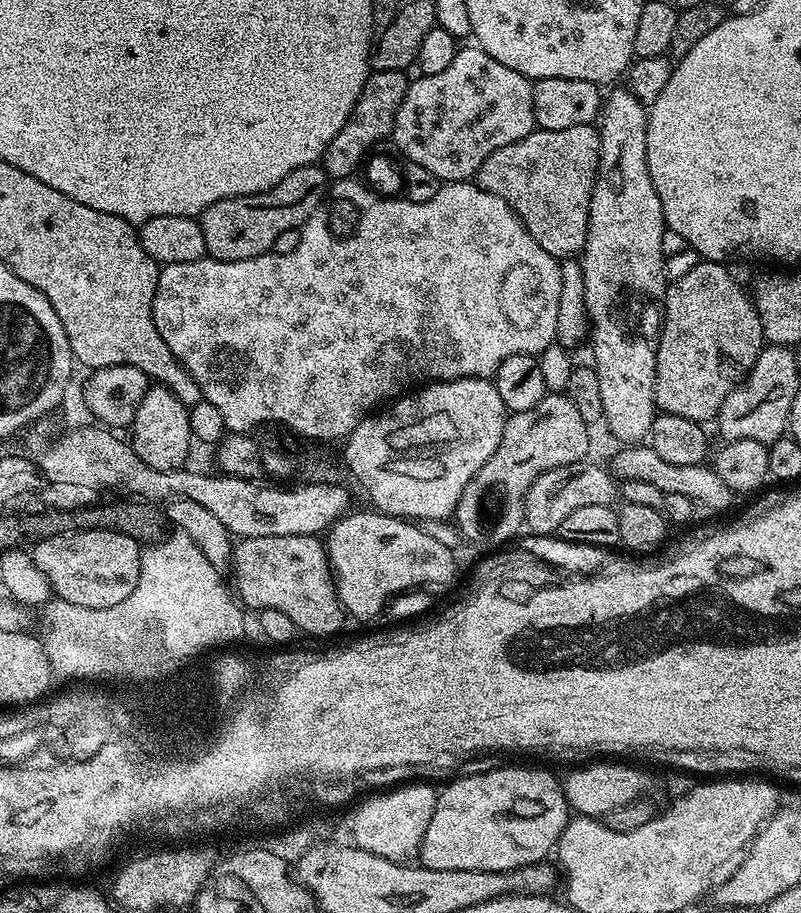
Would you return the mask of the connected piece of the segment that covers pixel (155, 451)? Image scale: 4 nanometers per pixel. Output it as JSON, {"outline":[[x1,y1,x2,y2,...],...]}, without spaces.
{"outline":[[153,383,146,390,142,403,138,406,138,414,134,414,134,422,130,426,130,443,136,456,146,462,154,470,174,472,185,467,188,460,188,451,194,447,189,405,180,401,173,392,163,384]]}

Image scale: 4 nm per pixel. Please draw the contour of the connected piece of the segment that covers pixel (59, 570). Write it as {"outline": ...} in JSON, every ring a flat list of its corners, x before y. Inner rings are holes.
{"outline":[[86,528,37,540,31,545,30,555,57,597,74,606,100,608,114,607,133,594,141,551,141,545,126,534,108,528]]}

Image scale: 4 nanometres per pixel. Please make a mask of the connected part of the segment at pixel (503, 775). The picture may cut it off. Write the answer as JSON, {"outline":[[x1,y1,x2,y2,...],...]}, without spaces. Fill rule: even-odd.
{"outline":[[492,768,489,772,476,772,473,776,464,776,461,780,456,780,453,784,448,784,443,789,439,789,434,814,426,826,426,834,420,843,418,860,421,865,430,870,490,870,491,872,509,872,515,868,521,868,527,864,539,864,545,859,544,856,553,851,557,840,560,839,562,830,568,825,570,819,570,809,568,799,564,797,564,790,561,781,556,780,552,772,547,772,544,768]]}

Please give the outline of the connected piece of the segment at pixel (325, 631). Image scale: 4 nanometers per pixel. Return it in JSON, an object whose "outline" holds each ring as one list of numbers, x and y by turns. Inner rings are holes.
{"outline":[[316,536,241,539,230,557,230,572,236,575,234,592,239,603,251,610,282,610,303,635,304,632,308,636,334,635,346,621,346,613,336,597,336,582,328,566,325,545,318,541]]}

